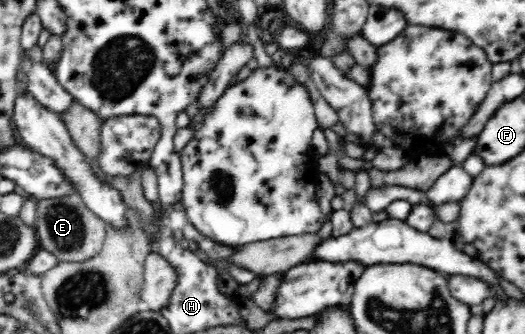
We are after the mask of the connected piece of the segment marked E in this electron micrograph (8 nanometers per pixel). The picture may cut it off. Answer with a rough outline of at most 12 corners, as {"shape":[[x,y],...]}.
{"shape":[[79,194],[36,201],[39,249],[59,262],[101,252],[106,222]]}

